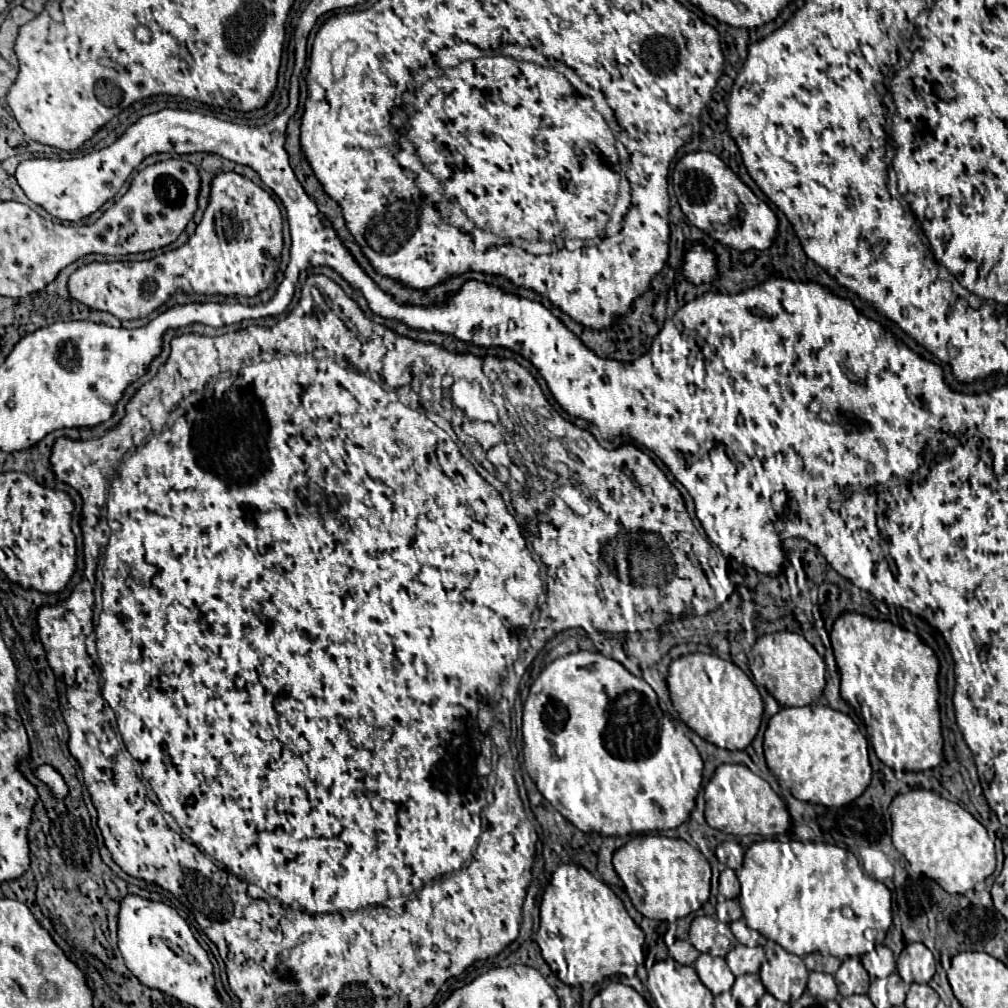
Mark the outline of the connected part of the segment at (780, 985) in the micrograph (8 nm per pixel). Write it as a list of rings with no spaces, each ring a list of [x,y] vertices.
[[[769,942],[765,950],[767,950],[767,960],[761,966],[761,980],[767,992],[781,1002],[793,1002],[801,998],[801,994],[807,988],[807,976],[809,976],[803,958],[789,954],[775,942]]]

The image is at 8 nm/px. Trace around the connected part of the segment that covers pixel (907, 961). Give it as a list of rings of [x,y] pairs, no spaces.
[[[907,944],[897,958],[897,972],[905,984],[929,982],[935,974],[935,958],[925,944]]]

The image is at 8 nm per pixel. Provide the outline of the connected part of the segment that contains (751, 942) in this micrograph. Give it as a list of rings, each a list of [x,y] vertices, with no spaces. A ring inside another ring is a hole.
[[[743,918],[731,922],[731,930],[733,930],[739,944],[745,944],[745,946],[757,946],[759,944],[759,934],[755,930],[751,930]]]

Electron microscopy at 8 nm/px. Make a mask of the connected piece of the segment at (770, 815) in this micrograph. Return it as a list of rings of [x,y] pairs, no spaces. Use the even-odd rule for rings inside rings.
[[[721,764],[705,786],[705,820],[711,828],[743,836],[777,836],[791,828],[791,816],[775,790],[743,764]]]

